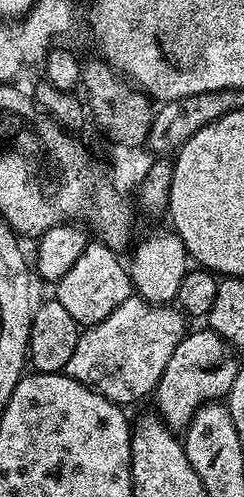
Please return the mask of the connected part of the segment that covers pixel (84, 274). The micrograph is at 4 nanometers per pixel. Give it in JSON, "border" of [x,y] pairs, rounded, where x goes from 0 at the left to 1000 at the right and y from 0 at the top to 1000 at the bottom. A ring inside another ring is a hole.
{"border":[[[414,485],[361,487],[348,509],[316,517],[316,527],[283,539],[283,549],[250,557],[250,565],[221,579],[221,600],[250,606],[250,616],[299,636],[328,660],[393,658],[480,614],[496,614],[516,602],[541,600],[537,547],[488,523],[492,515],[455,497],[439,497]]]}

